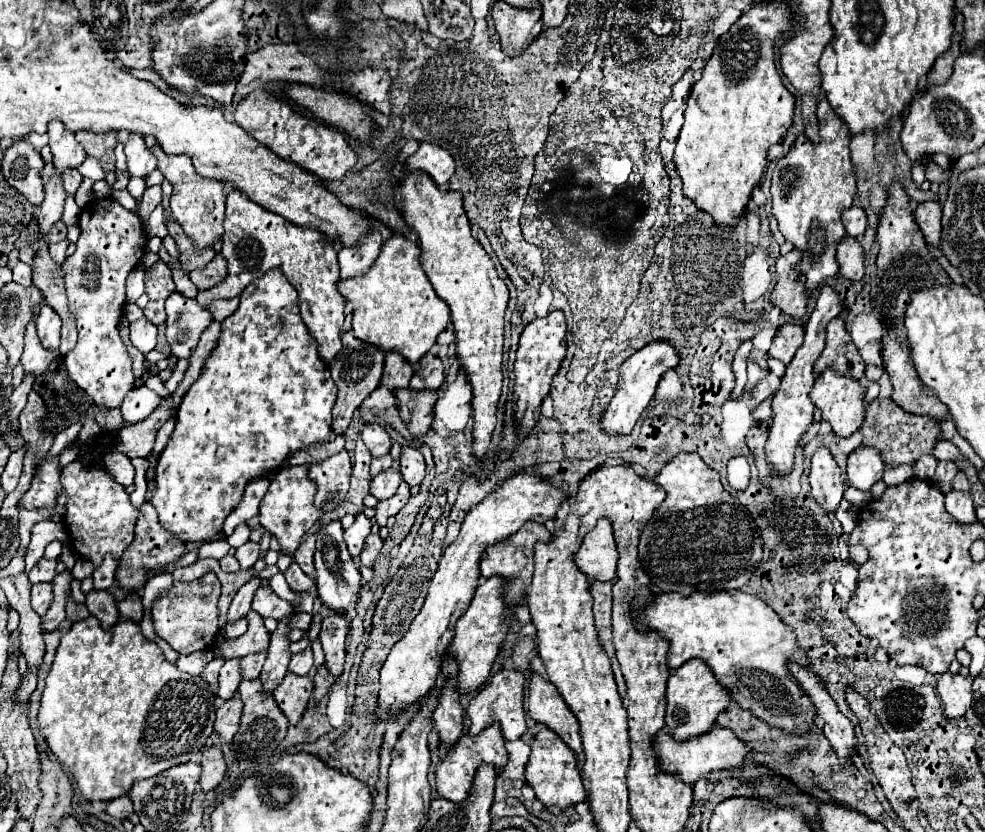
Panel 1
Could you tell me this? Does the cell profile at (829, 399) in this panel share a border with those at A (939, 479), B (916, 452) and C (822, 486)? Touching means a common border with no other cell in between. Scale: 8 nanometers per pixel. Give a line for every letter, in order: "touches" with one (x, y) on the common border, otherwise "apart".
A: apart
B: touches (864, 416)
C: apart

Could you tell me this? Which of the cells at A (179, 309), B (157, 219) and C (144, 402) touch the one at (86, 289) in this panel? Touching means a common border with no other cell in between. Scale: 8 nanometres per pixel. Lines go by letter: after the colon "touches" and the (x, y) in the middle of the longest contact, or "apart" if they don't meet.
A: apart
B: touches (145, 229)
C: touches (125, 395)

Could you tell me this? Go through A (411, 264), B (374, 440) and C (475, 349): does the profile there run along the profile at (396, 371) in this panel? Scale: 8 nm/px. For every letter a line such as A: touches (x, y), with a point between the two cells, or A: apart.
A: touches (402, 355)
B: apart
C: apart

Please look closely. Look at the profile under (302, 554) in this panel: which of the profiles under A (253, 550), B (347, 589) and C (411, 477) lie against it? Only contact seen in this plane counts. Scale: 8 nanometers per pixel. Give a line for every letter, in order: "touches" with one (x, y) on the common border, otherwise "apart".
A: apart
B: touches (313, 557)
C: apart

